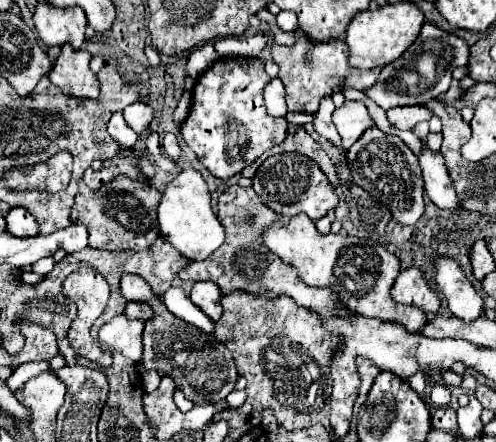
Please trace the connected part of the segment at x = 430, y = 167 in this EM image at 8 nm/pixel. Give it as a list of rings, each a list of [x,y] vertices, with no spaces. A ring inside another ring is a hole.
[[[428,147],[422,149],[418,155],[422,165],[422,177],[424,177],[424,189],[430,201],[446,211],[460,211],[460,199],[454,191],[454,183],[446,171],[444,159],[440,153],[432,153]]]

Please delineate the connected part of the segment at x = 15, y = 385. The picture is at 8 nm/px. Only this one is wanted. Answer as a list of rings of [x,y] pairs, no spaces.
[[[48,361],[24,363],[24,365],[20,365],[18,369],[14,369],[12,379],[8,379],[6,383],[8,383],[8,387],[10,387],[12,391],[16,391],[16,389],[20,389],[20,387],[22,387],[22,383],[24,383],[24,381],[28,381],[28,379],[36,377],[36,375],[38,375],[38,373],[42,373],[42,371],[50,371],[50,363],[48,363]]]

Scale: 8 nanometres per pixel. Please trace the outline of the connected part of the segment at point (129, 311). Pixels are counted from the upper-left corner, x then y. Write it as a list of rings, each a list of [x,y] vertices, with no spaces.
[[[128,303],[126,305],[126,317],[130,317],[130,319],[148,321],[152,315],[154,315],[154,311],[148,303]]]

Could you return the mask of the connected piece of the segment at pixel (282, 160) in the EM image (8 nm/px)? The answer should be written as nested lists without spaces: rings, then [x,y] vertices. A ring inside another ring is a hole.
[[[282,153],[282,155],[268,157],[260,165],[260,169],[256,171],[252,181],[254,181],[252,187],[260,195],[262,203],[268,205],[272,211],[286,215],[286,217],[306,213],[310,219],[316,221],[338,205],[338,195],[336,195],[334,187],[330,185],[330,181],[326,179],[326,175],[320,171],[320,167],[312,159],[308,159],[306,155],[300,155],[300,153]],[[288,179],[294,179],[294,181],[288,183]],[[296,187],[302,187],[302,189],[296,189]]]

